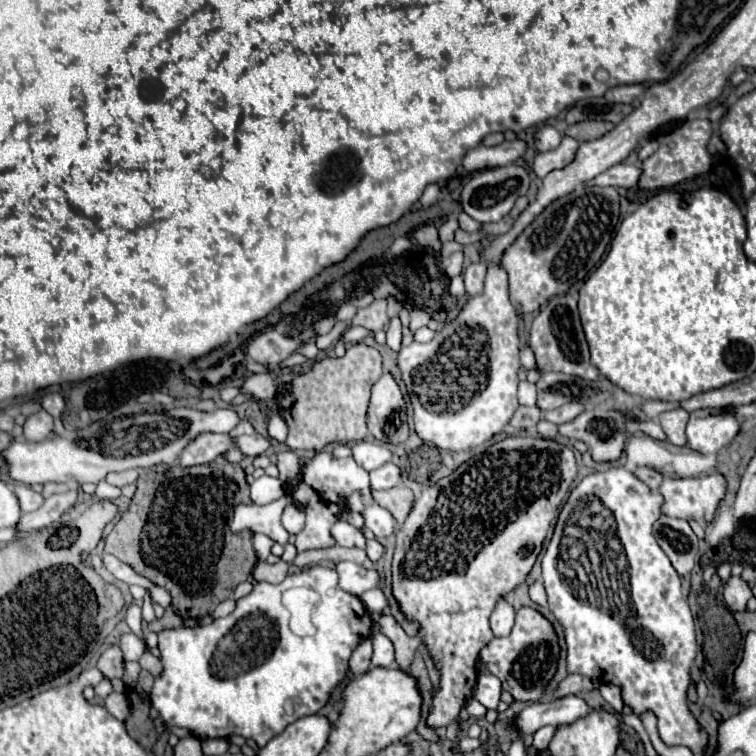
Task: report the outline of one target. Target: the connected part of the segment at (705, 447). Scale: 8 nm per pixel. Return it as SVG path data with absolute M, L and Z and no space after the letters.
M718 410L714 414L690 414L686 436L688 446L702 454L716 454L740 432L742 418L732 410Z

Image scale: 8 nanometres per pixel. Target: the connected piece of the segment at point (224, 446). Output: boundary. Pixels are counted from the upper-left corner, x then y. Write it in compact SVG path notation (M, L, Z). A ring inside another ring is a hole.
M202 432L200 436L196 436L196 440L188 442L184 452L180 454L180 464L182 466L206 464L212 462L216 456L224 454L228 448L232 448L230 436L216 432Z

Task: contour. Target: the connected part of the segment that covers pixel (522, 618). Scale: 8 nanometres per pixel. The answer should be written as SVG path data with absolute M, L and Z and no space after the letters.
M530 606L518 610L518 620L506 638L494 638L480 652L480 660L486 664L488 672L500 678L502 688L520 702L538 702L544 696L544 688L558 670L558 658L560 644L552 622Z

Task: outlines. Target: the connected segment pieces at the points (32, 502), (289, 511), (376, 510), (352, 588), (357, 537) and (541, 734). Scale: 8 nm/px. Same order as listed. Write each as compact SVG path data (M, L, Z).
M24 484L14 486L14 492L16 492L16 498L20 500L20 510L22 510L22 512L34 512L34 510L38 510L38 508L42 506L42 502L44 502L42 494L34 492L30 486L24 486Z
M288 506L282 514L282 526L290 534L298 534L304 528L304 512L298 506Z
M374 504L368 506L362 516L366 520L366 528L370 528L378 538L386 538L396 530L396 520L392 520L392 514L386 508Z
M349 561L336 562L336 572L340 576L340 588L344 588L346 592L360 596L362 592L376 588L378 584L378 574L374 570L366 570L358 564Z
M338 520L332 528L332 536L336 538L336 542L340 546L346 546L346 548L362 548L366 550L366 536L354 528L352 524L348 524L346 520Z
M544 726L544 728L536 730L536 734L534 734L534 748L540 750L540 752L546 750L552 734L554 734L554 726Z

